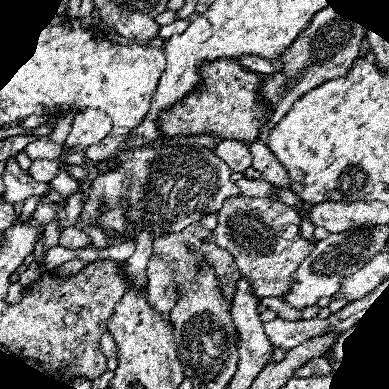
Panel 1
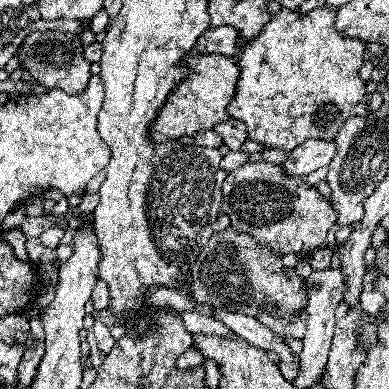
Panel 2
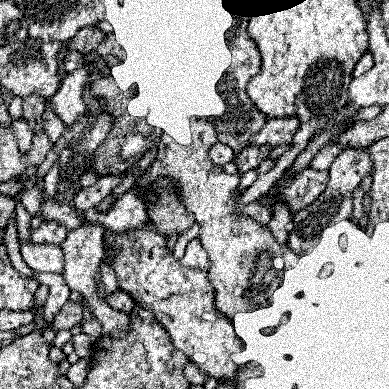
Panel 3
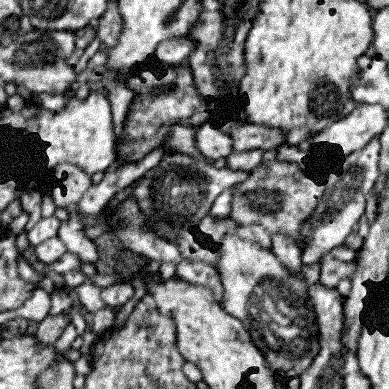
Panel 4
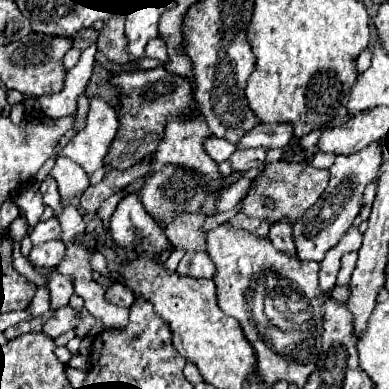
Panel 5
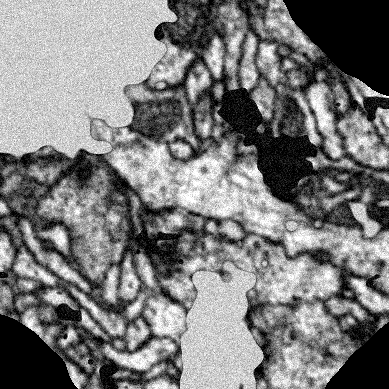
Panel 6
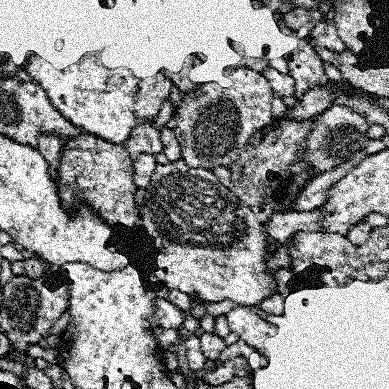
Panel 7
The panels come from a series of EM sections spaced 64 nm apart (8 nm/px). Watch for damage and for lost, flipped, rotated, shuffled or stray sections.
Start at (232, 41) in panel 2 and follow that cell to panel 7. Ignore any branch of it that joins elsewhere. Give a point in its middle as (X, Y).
(51, 145)

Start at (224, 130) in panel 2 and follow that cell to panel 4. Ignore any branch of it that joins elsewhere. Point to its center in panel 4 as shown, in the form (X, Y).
(247, 137)

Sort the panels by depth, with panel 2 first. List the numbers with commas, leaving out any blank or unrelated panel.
2, 7, 1, 4, 5, 3, 6

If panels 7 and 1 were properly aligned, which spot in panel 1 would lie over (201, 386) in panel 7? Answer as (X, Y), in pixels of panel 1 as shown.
(9, 145)

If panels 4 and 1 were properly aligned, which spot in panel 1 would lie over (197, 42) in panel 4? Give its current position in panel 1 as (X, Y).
(271, 63)

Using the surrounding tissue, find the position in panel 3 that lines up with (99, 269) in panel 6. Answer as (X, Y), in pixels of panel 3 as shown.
(77, 167)

